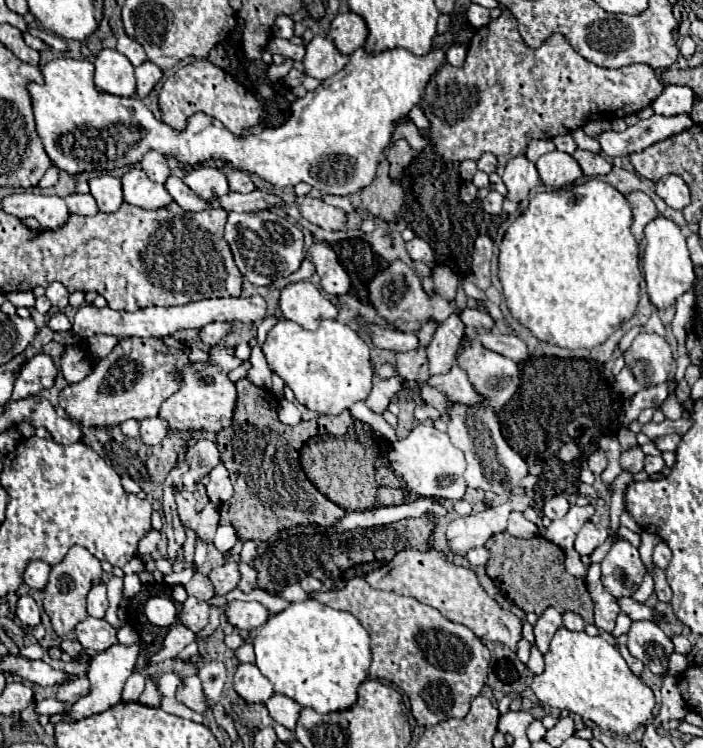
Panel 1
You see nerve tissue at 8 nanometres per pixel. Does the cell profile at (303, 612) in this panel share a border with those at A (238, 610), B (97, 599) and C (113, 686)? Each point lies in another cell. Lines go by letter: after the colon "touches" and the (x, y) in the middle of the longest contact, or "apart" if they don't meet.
A: touches (263, 623)
B: apart
C: apart

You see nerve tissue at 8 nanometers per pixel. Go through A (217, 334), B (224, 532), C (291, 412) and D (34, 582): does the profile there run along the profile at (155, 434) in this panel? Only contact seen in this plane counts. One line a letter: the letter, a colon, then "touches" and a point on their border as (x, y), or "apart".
A: apart
B: apart
C: apart
D: apart

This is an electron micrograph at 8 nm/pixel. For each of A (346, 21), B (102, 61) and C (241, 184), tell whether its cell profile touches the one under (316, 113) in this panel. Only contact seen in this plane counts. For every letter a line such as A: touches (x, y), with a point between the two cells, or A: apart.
A: touches (355, 49)
B: touches (106, 91)
C: touches (241, 169)

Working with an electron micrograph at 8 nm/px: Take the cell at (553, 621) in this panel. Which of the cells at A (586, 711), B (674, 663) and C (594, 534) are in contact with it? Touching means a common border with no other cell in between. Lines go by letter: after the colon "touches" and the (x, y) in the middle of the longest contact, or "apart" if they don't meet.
A: touches (552, 638)
B: apart
C: apart

